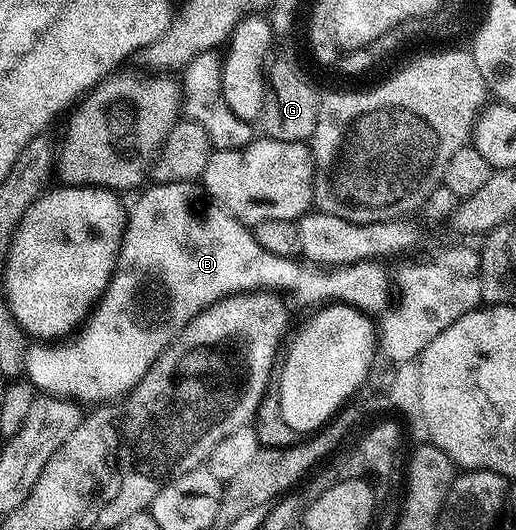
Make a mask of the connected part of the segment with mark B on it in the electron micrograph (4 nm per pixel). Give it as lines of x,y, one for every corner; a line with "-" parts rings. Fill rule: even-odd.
191,181
165,185
152,183
140,195
136,206
133,209
131,206
127,214
124,238
108,289
92,310
86,324
75,334
74,339
63,343
29,344
24,373
37,390
51,397
75,399
80,403
108,401
111,397
123,398
144,378
146,371
150,371
152,364
164,354
172,340
215,301
232,297
232,289
248,289
248,285
284,285
287,289
296,289
304,301
329,297
333,303
353,305
355,309
369,315
383,314
389,308
388,296
391,293
393,296
394,285
391,280
388,282
388,273
380,266
383,264
359,261
353,265
327,269
313,267
308,263
299,265
299,260
290,257
270,255
270,251
262,251
262,247
258,247
258,241
254,239
249,226
209,200
203,188

